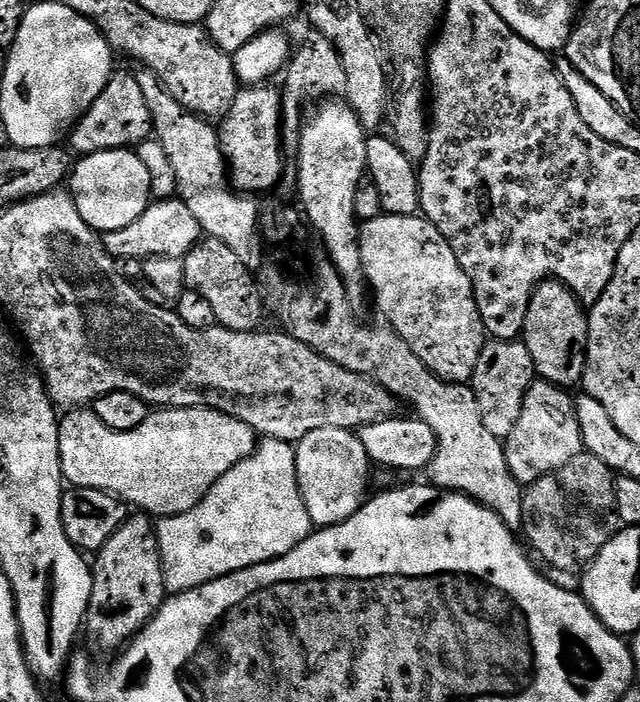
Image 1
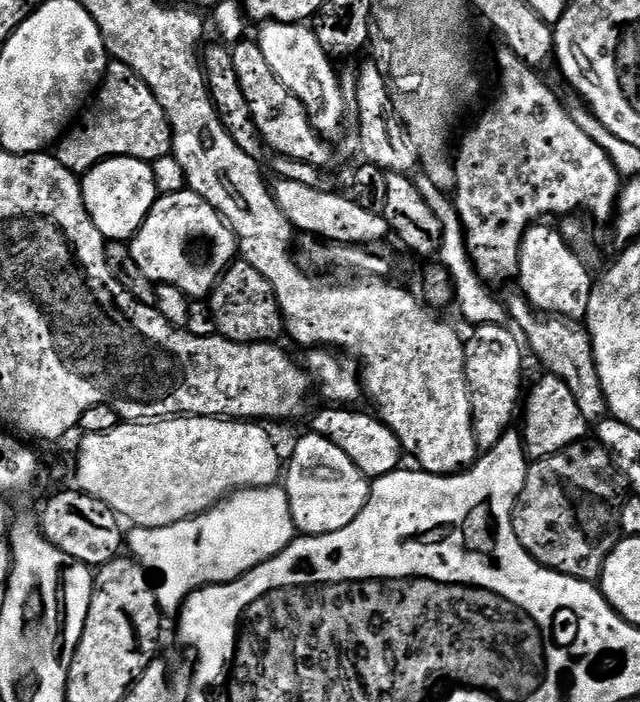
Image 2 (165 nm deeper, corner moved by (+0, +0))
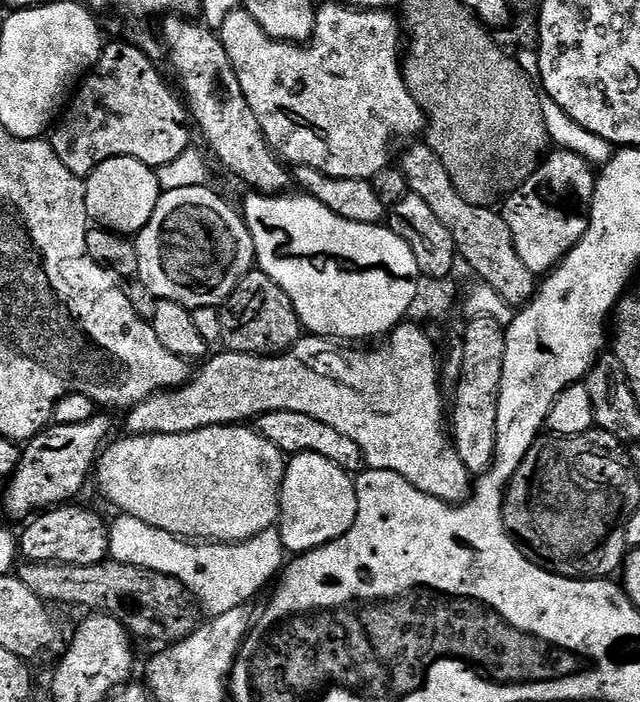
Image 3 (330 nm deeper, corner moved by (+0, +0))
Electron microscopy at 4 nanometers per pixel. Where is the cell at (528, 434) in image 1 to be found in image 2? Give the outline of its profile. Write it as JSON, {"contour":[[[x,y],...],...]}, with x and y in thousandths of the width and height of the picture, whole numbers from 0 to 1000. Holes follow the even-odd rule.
{"contour":[[[850,533],[845,537],[833,553],[830,548],[822,564],[822,574],[816,581],[819,641],[833,657],[884,641],[894,632],[902,632],[905,627],[914,625],[922,615],[922,601],[916,595],[909,595],[909,584],[903,584],[903,573],[897,570],[891,550],[884,550],[884,544],[878,544],[878,538],[870,536]]]}

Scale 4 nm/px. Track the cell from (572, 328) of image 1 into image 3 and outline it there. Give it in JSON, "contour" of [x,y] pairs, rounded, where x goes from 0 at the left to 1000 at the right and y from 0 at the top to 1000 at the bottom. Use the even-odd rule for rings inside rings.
{"contour":[[[863,214],[842,236],[784,291],[784,306],[803,339],[809,368],[833,390],[855,390],[875,377],[888,358],[916,333],[919,303],[925,299],[925,278],[933,252],[927,235],[903,219]]]}

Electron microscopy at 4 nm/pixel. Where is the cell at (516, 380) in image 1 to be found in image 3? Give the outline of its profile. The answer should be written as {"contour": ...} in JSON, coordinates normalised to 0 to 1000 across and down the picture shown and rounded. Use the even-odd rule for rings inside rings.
{"contour":[[[745,452],[730,457],[731,469],[722,486],[722,527],[719,540],[709,548],[713,571],[703,575],[703,621],[716,652],[722,652],[722,664],[734,675],[748,675],[769,665],[769,654],[775,645],[775,614],[778,613],[778,567],[784,550],[784,516],[791,510],[789,469],[764,452]]]}

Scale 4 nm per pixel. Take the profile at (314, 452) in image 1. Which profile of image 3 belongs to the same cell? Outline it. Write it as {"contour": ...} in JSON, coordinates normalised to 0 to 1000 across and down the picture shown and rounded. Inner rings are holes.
{"contour":[[[461,645],[445,662],[438,697],[438,736],[431,749],[445,785],[463,792],[475,791],[541,761],[558,738],[558,704],[555,682],[525,660],[500,647]]]}

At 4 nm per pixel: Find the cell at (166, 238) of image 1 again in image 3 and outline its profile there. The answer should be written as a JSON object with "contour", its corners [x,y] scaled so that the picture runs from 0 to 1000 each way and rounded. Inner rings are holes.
{"contour":[[[328,269],[255,275],[234,316],[211,338],[216,397],[245,427],[264,427],[295,442],[344,439],[375,397],[395,386],[400,358],[380,306]]]}

